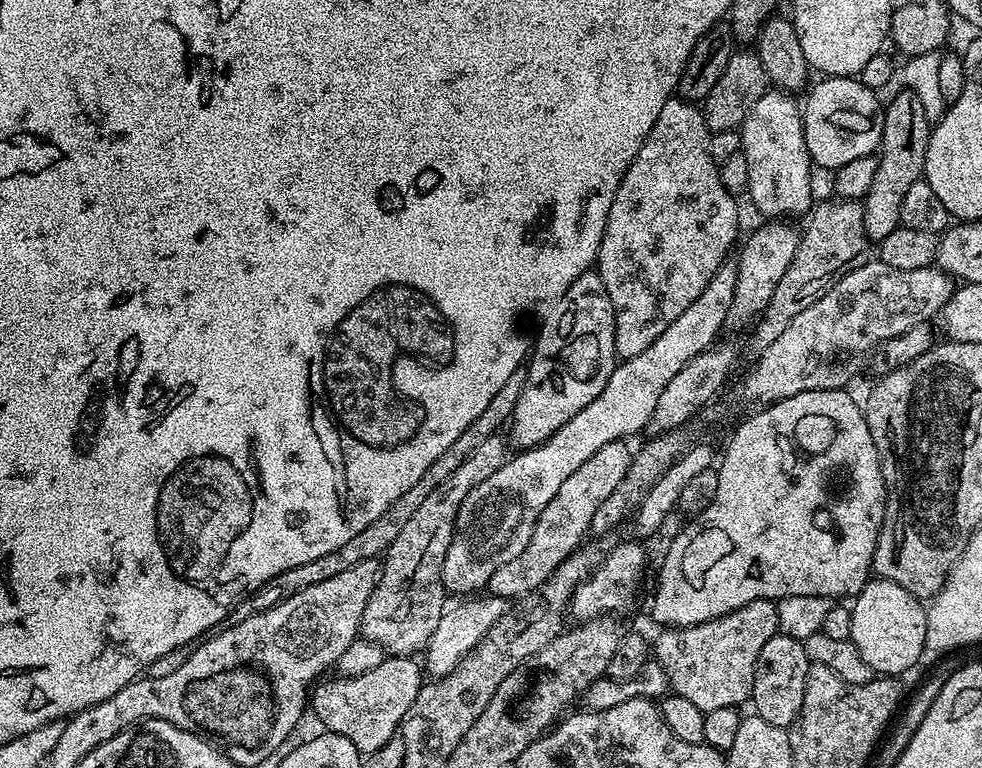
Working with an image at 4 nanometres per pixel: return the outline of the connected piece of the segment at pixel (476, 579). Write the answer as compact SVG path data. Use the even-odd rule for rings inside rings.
M726 262L718 270L718 274L714 274L714 278L710 278L706 290L702 290L702 294L698 294L698 298L694 298L694 302L690 302L690 306L686 306L686 310L682 310L682 314L678 314L678 318L674 318L674 322L670 322L670 326L666 326L666 330L662 334L658 334L658 338L654 338L654 342L650 342L650 346L646 346L646 350L642 350L642 354L629 360L620 360L617 363L602 394L598 394L598 398L594 398L594 402L590 402L590 406L578 410L578 414L574 414L574 418L570 418L570 422L566 422L554 435L543 440L541 444L534 448L517 451L504 463L502 470L494 470L494 474L490 474L490 478L486 478L486 482L474 486L474 490L470 490L470 494L466 494L466 502L462 502L462 506L458 510L455 540L446 554L442 566L444 587L449 593L476 594L487 589L490 574L494 574L494 570L498 570L498 566L506 566L506 562L514 562L514 558L518 558L522 554L522 550L526 550L542 510L546 510L546 506L550 504L550 498L554 498L554 494L558 494L562 482L566 482L566 478L570 478L570 474L574 474L574 470L578 470L578 466L582 466L582 462L586 462L586 458L598 454L598 450L602 450L602 446L615 440L627 441L628 436L634 435L635 432L643 433L647 429L650 414L654 414L654 406L658 406L658 398L662 394L662 390L666 390L670 378L674 378L674 374L678 374L678 370L682 370L682 366L689 364L695 356L707 352L717 343L716 335L726 328L730 302L734 302L735 285L736 264Z

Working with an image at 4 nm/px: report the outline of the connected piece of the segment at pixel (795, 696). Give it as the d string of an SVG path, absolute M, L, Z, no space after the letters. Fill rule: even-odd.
M777 634L762 646L762 654L758 654L758 662L754 670L754 686L750 704L753 704L755 715L760 716L770 726L791 728L802 710L802 698L806 694L806 678L810 661L804 642L783 634Z

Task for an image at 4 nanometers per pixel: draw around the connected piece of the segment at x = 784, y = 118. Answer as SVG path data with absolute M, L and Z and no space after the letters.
M783 90L764 92L762 98L754 102L750 114L746 114L744 123L738 129L740 147L746 158L746 167L750 170L746 196L752 199L753 206L764 218L803 217L814 204L814 163L807 150L802 108L799 103L796 105L796 99L795 95Z

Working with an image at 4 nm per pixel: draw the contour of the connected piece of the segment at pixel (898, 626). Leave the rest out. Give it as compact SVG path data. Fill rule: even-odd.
M869 579L863 590L851 601L850 607L852 610L851 640L854 646L858 646L858 654L862 654L866 666L870 666L873 673L883 674L888 678L899 677L904 674L900 672L910 671L919 662L920 655L925 655L924 643L926 642L928 614L925 605L917 600L914 594L902 590L902 586L889 580Z

